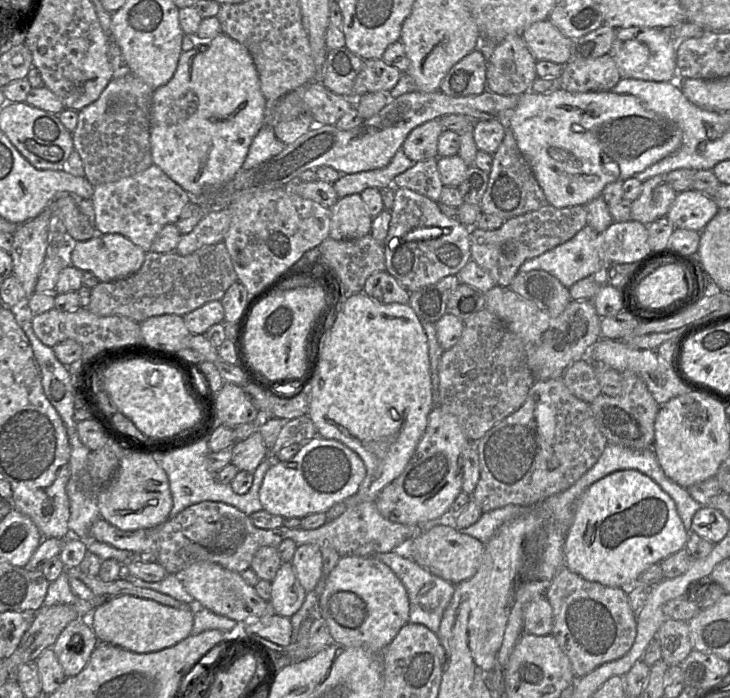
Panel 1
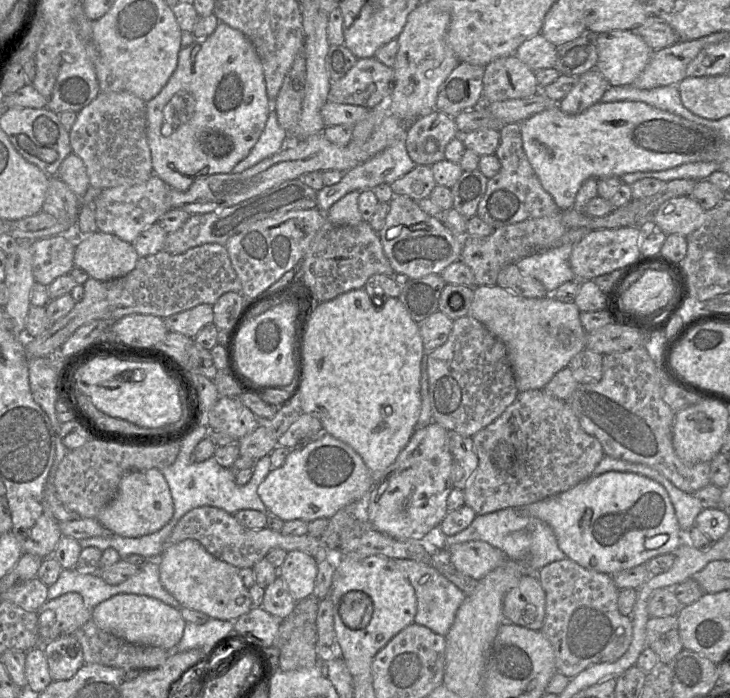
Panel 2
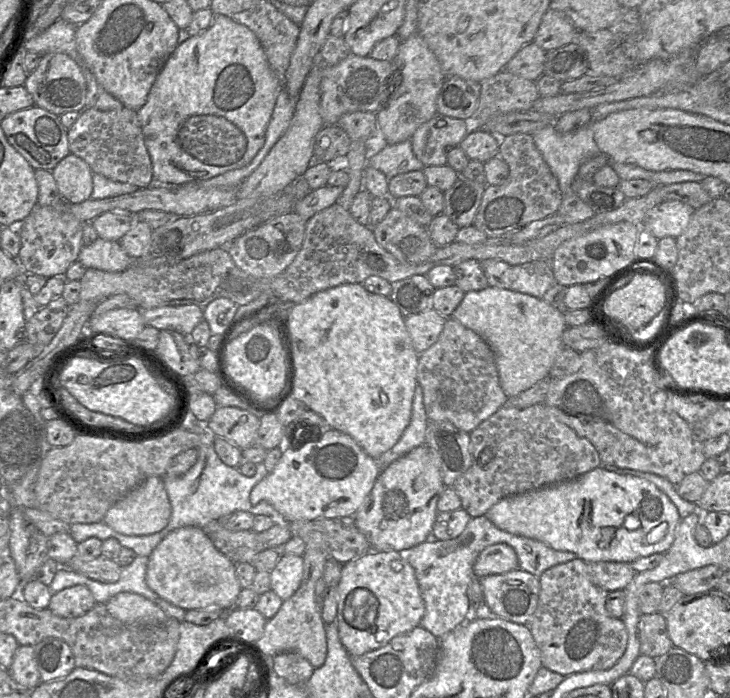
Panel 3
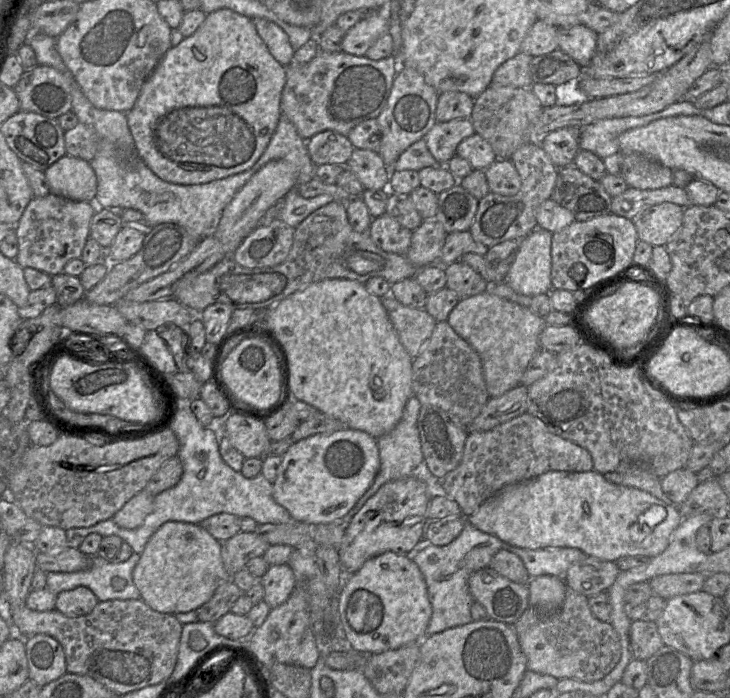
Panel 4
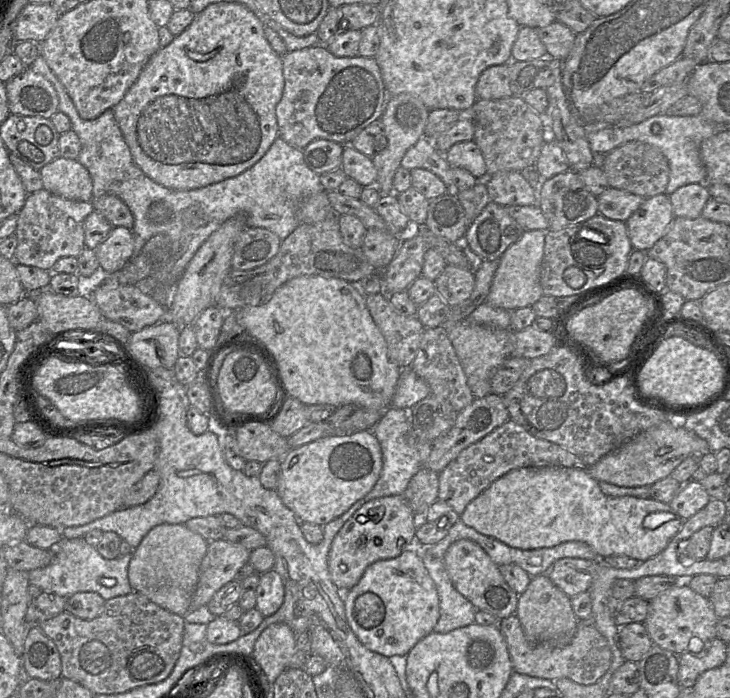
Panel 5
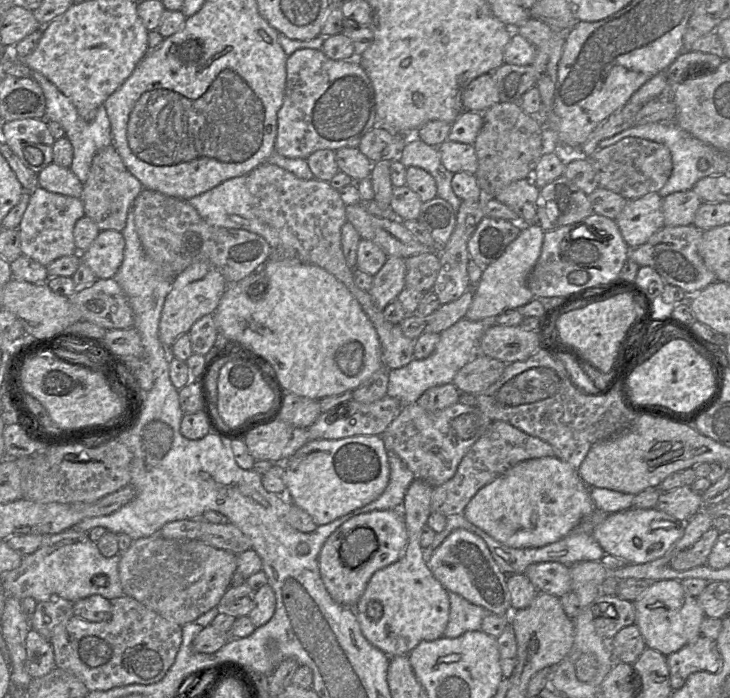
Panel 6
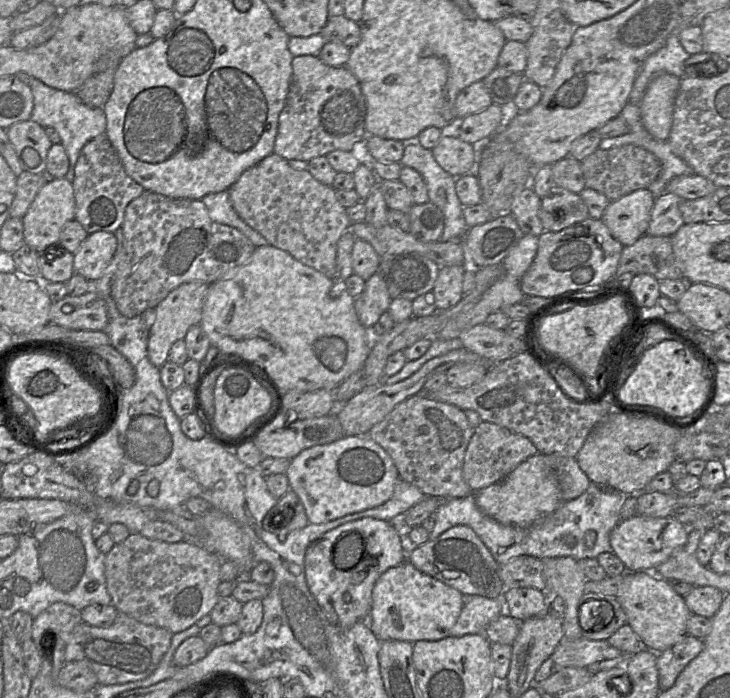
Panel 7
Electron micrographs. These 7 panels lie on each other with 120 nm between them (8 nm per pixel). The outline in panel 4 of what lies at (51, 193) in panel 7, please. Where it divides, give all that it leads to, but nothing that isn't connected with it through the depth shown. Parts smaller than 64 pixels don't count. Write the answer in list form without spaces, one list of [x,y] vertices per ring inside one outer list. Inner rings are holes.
[[[51,193],[33,197],[18,223],[11,225],[18,238],[16,262],[22,268],[30,267],[51,276],[63,273],[68,261],[81,257],[97,208],[92,202],[73,201]]]

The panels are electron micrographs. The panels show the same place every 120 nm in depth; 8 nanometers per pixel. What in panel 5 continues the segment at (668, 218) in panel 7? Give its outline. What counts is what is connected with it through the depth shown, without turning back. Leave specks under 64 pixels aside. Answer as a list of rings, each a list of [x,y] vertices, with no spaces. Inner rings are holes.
[[[692,183],[678,188],[669,195],[675,217],[695,219],[711,198],[705,183]]]

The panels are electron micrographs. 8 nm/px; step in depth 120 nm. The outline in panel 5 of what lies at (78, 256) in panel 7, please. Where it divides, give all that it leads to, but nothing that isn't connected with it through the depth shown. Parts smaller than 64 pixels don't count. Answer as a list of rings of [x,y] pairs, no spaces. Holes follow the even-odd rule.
[[[113,227],[107,238],[95,249],[100,272],[113,274],[134,257],[135,238],[132,229]]]

